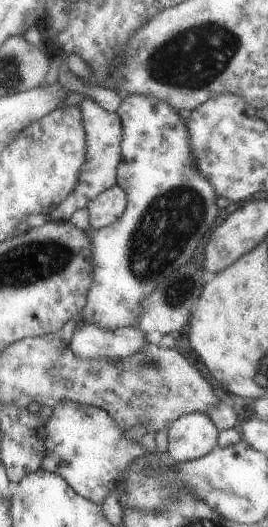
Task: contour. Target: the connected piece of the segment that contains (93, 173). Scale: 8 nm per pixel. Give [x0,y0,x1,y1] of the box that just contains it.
[47,97,122,222]

